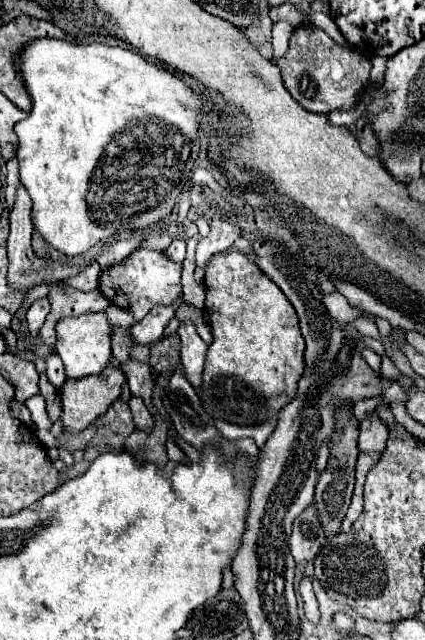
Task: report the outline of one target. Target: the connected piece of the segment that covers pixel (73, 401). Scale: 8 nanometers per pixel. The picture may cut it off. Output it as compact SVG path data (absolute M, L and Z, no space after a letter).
M106 365L104 371L100 375L90 375L84 379L68 379L64 383L64 389L60 389L62 395L62 423L64 423L64 431L68 433L78 433L82 429L86 429L92 421L96 421L100 415L106 413L106 409L120 397L122 393L122 385L126 383L126 375L112 365Z

